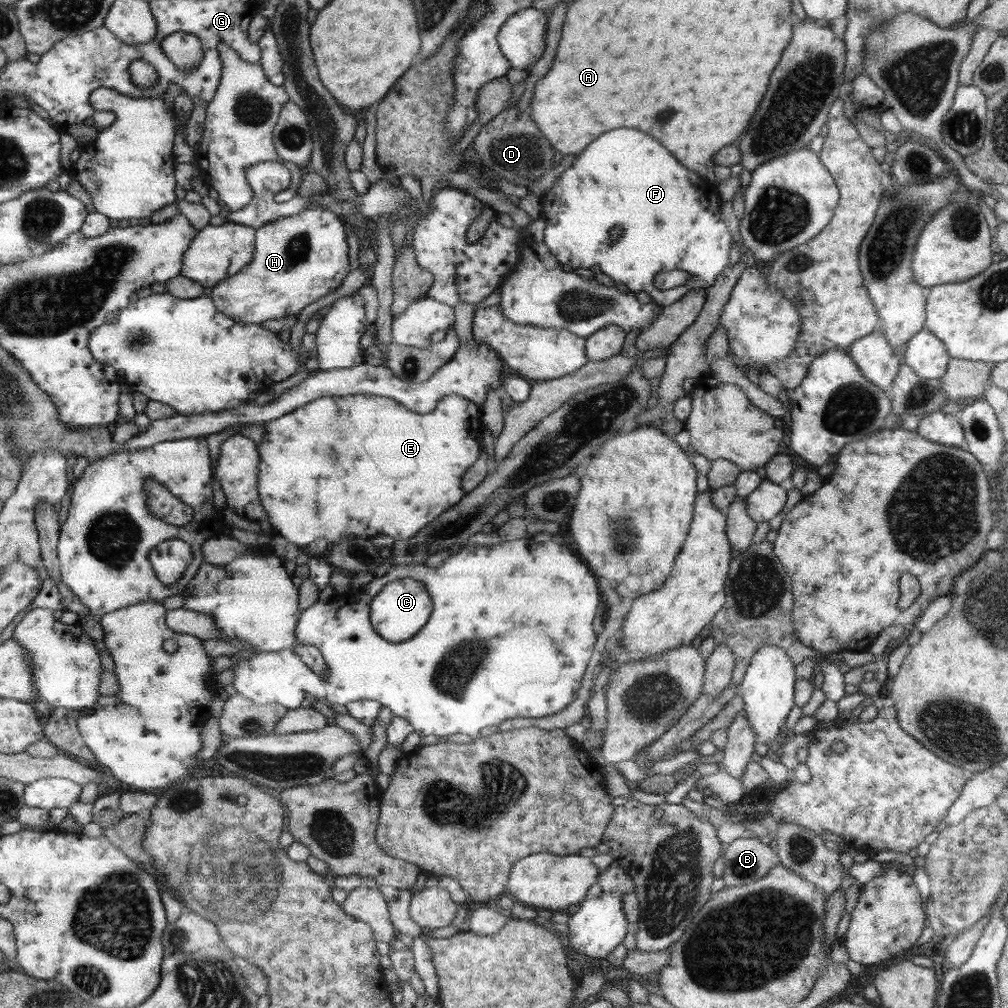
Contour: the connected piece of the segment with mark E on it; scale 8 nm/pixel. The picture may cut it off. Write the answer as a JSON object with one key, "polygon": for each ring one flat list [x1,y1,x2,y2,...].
{"polygon":[[347,394,336,397,322,397,308,402,304,406,295,408,283,414,280,418,265,422,263,440,257,443,260,462,258,463,258,494,260,502,268,515,268,523,273,531,280,534,297,545,304,548,307,544,325,538,330,546,340,543,343,536,350,538,371,539,377,534,386,534,394,540,406,540,414,536,420,528,432,522,458,504,464,498,465,490,462,490,461,480,463,474,474,464,479,457,479,444,482,442,484,425,481,423,480,406,466,400,463,396,443,396,432,412,426,414,412,413,401,402,388,397,379,397,372,394]]}

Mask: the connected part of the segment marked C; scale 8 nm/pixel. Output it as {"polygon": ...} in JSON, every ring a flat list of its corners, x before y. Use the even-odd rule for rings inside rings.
{"polygon":[[398,578,384,586,372,599,369,617,372,628,382,639,399,643,416,635,428,622,432,611,431,596,427,593,423,582,413,578]]}

